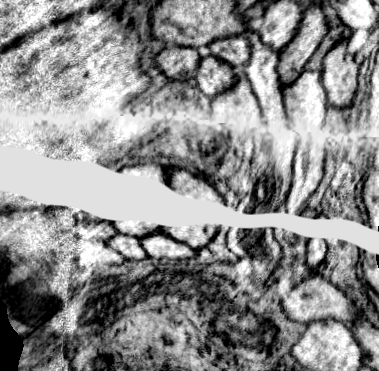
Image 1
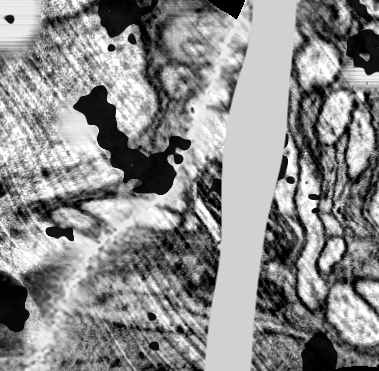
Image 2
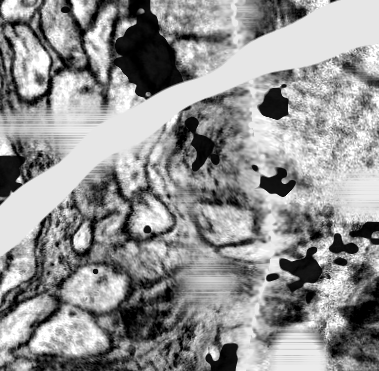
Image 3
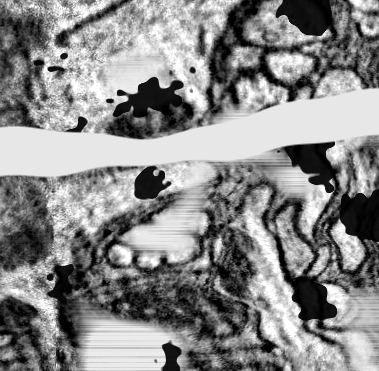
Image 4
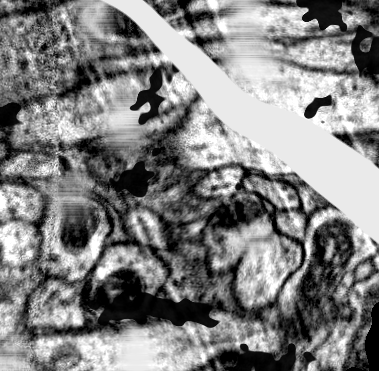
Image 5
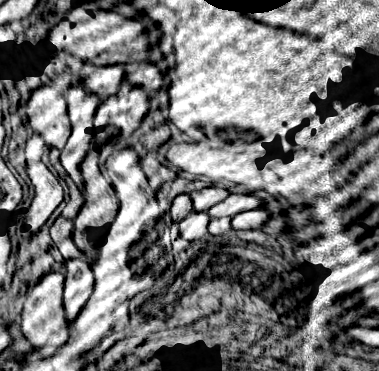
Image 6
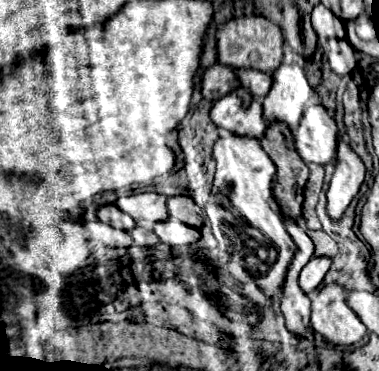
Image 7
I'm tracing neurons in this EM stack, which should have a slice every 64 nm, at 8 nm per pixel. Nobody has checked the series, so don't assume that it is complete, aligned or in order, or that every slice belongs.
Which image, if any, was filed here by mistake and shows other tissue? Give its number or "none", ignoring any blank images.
5

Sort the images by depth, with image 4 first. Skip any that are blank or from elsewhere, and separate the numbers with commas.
4, 6, 7, 2, 1, 3

